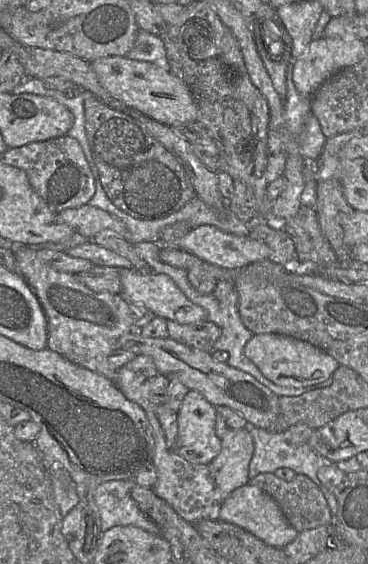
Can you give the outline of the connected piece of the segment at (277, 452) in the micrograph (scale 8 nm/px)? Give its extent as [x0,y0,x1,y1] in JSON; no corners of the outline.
[248,426,337,522]

